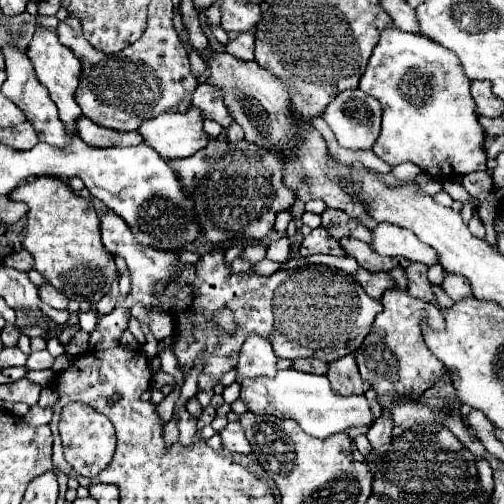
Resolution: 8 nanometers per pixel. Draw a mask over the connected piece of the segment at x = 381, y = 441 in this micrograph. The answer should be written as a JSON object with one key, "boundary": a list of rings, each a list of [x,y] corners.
{"boundary":[[[380,415],[380,419],[368,429],[366,437],[372,443],[374,451],[380,453],[380,449],[384,449],[384,447],[390,445],[390,441],[392,441],[392,435],[390,435],[392,427],[394,427],[394,423],[392,423],[390,415]]]}

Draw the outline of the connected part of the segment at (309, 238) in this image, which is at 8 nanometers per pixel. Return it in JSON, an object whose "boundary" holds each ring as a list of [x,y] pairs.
{"boundary":[[[318,227],[318,229],[312,229],[312,233],[304,237],[302,247],[300,247],[300,255],[302,255],[302,257],[314,255],[314,253],[342,255],[342,253],[344,253],[344,249],[340,247],[338,239],[334,239],[334,237],[330,237],[330,235],[328,235],[328,231],[326,231],[324,227]]]}

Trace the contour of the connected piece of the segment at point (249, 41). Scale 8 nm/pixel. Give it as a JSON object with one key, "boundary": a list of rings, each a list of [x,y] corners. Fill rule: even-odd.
{"boundary":[[[252,31],[240,33],[236,39],[232,39],[226,45],[226,51],[240,61],[252,61],[254,59],[254,33]]]}

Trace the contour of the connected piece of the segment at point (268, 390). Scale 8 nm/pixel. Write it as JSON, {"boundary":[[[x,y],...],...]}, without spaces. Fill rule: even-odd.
{"boundary":[[[296,369],[278,371],[274,379],[244,379],[240,399],[254,415],[274,415],[278,419],[294,419],[308,435],[326,439],[334,433],[352,427],[370,427],[374,413],[364,395],[336,395],[330,387],[328,377],[302,373]]]}

